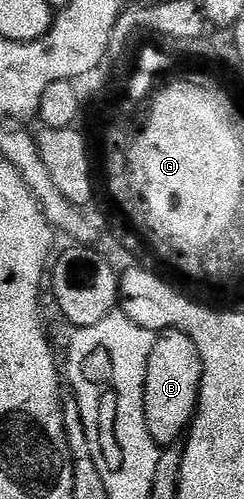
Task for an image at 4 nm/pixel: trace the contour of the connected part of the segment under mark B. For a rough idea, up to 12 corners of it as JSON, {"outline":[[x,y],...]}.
{"outline":[[160,333],[145,380],[145,424],[159,447],[184,437],[199,405],[203,355]]}

